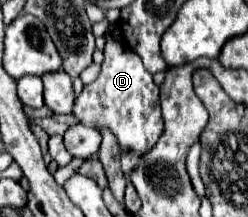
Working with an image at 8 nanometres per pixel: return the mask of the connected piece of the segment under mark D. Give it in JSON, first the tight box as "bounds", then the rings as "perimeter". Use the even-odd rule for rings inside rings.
{"bounds":[74,35,164,157],"perimeter":[[[108,35],[104,37],[106,47],[100,77],[84,85],[82,93],[76,99],[74,115],[88,127],[108,127],[124,151],[134,151],[142,157],[156,145],[164,131],[164,121],[160,115],[160,89],[152,81],[152,75],[144,69],[140,57],[132,53],[132,49],[120,41],[110,39]]]}

